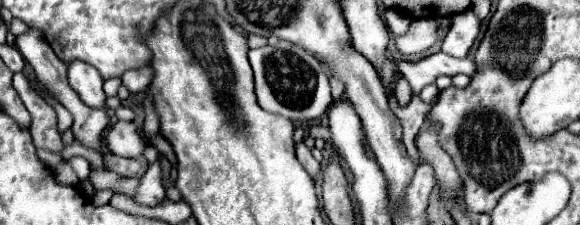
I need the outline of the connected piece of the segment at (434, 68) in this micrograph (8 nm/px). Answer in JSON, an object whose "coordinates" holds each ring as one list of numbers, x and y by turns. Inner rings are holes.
{"coordinates":[[444,52,432,54,418,62,396,62,396,66,398,66,398,72,408,80,408,84,412,88,412,96,416,96,424,86,432,84,440,74,454,76,454,74,462,72,462,74,472,76,472,72,476,72,474,60,470,60,470,58,458,60]]}

